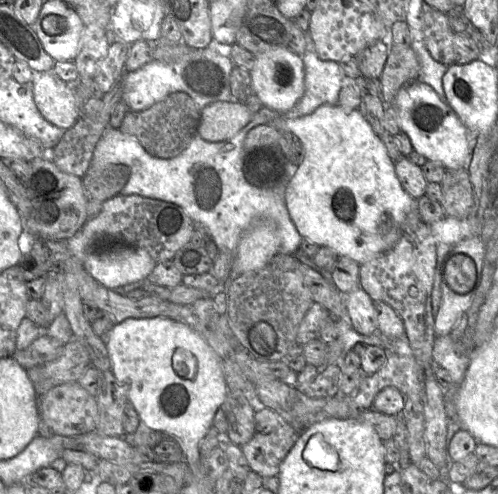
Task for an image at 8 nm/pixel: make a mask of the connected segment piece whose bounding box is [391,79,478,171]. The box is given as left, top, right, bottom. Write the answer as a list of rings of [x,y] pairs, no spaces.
[[[418,79],[405,85],[399,90],[391,107],[397,115],[400,129],[409,136],[415,151],[424,155],[428,160],[440,162],[446,169],[467,169],[468,171],[472,141],[478,137],[470,133],[453,109],[438,96],[430,85],[420,82]]]

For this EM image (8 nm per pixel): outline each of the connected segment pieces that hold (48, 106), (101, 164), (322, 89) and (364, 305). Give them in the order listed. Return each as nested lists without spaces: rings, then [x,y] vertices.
[[[34,71],[33,98],[40,113],[54,125],[66,130],[79,118],[77,101],[85,100],[54,73]]]
[[[213,40],[212,44],[206,48],[201,48],[201,49],[191,48],[191,50],[188,53],[183,55],[179,60],[177,60],[173,64],[152,60],[149,63],[142,66],[141,68],[139,68],[138,70],[128,71],[125,73],[123,78],[123,90],[122,90],[121,99],[127,105],[129,110],[126,113],[119,129],[112,128],[109,125],[105,129],[101,138],[98,140],[98,142],[95,145],[93,156],[90,161],[89,167],[86,170],[84,176],[81,177],[83,180],[84,191],[87,198],[88,219],[96,216],[99,213],[102,204],[107,199],[117,195],[140,195],[148,198],[154,198],[154,199],[171,202],[182,207],[185,213],[187,214],[187,216],[190,217],[195,223],[203,224],[210,232],[212,239],[215,242],[218,250],[222,252],[228,252],[229,254],[232,255],[232,259],[242,236],[247,231],[252,229],[257,223],[268,221],[275,227],[278,234],[279,243],[280,243],[278,253],[295,255],[296,258],[302,263],[302,265],[306,265],[309,267],[316,267],[312,261],[312,258],[307,257],[299,250],[302,237],[298,233],[295,225],[293,224],[292,220],[289,217],[282,195],[272,187],[263,186],[261,184],[252,182],[248,177],[246,171],[246,153],[243,148],[243,143],[248,131],[250,130],[250,128],[248,128],[248,125],[251,123],[251,121],[249,121],[243,128],[241,128],[234,136],[223,141],[216,141],[216,142],[206,141],[199,135],[197,131],[201,111],[207,105],[214,102],[220,102],[220,101],[221,102],[241,102],[238,101],[236,98],[234,98],[230,89],[230,75],[234,67],[234,64],[229,58],[231,45],[232,44],[226,44],[226,45],[223,45],[222,43],[217,44],[217,42]]]
[[[308,29],[303,30],[306,47],[301,55],[304,70],[304,93],[294,109],[284,116],[300,117],[312,113],[321,105],[338,104],[343,73],[336,61],[323,60],[316,53]]]
[[[358,287],[346,294],[346,309],[354,330],[362,335],[378,333],[374,301]]]

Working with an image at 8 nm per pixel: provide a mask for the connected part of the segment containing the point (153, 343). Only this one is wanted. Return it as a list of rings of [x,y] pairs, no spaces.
[[[164,316],[127,318],[113,325],[107,332],[106,347],[111,371],[116,380],[125,386],[128,400],[140,421],[175,439],[184,454],[184,462],[189,467],[197,467],[200,461],[200,442],[212,426],[214,416],[228,394],[222,363],[214,350],[188,325]]]

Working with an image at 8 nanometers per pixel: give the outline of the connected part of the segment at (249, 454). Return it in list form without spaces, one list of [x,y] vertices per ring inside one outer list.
[[[282,424],[271,433],[256,432],[240,448],[251,471],[262,478],[274,477],[279,473],[280,465],[293,447],[300,432],[290,424]]]

